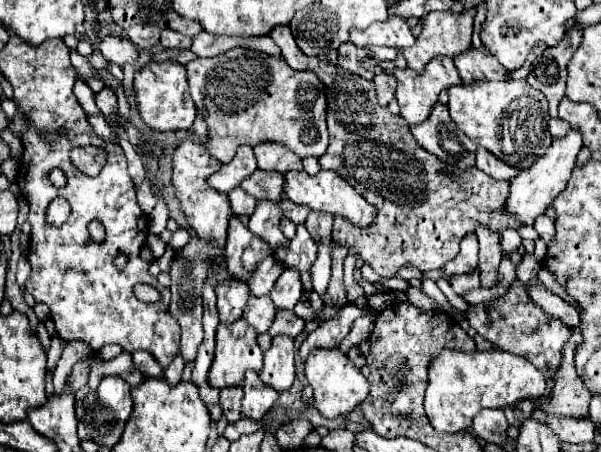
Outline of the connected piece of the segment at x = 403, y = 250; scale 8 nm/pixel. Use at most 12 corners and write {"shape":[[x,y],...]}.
{"shape":[[270,39],[326,85],[336,171],[378,209],[332,239],[380,277],[440,269],[510,181],[426,153],[372,81]]}

